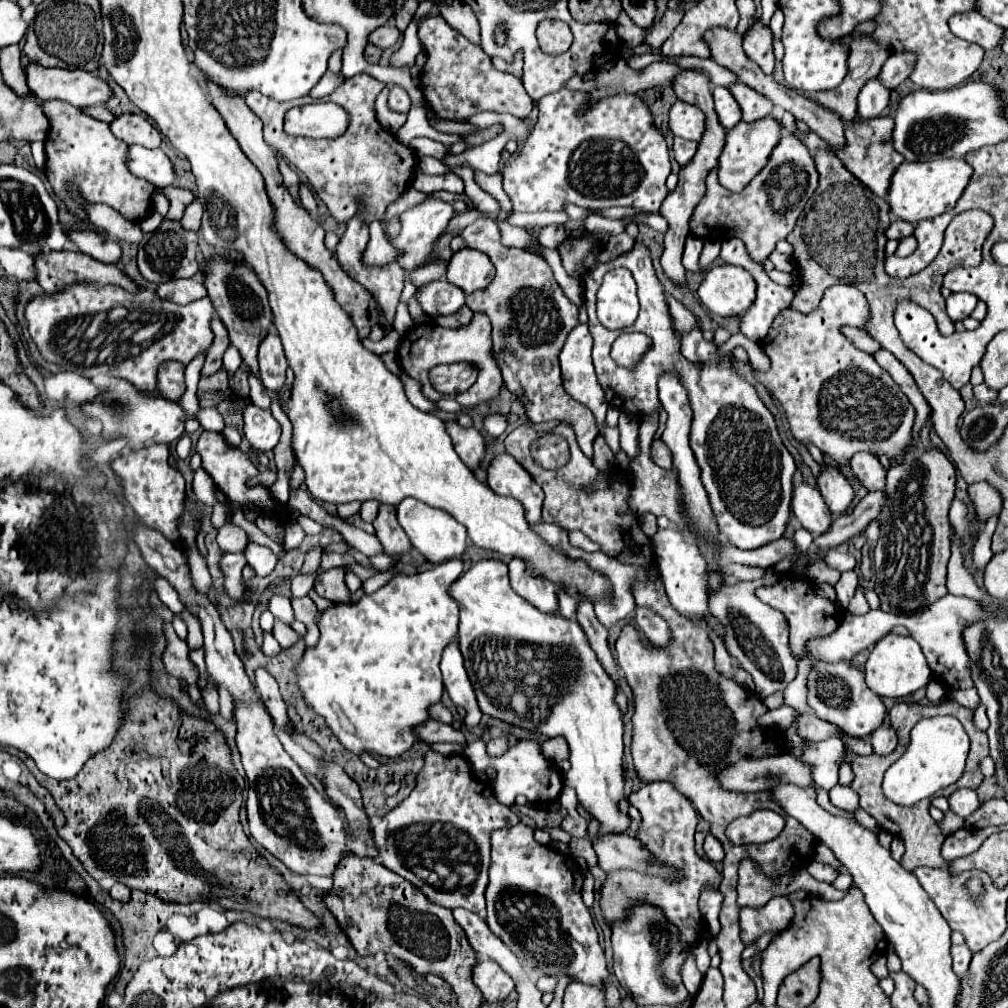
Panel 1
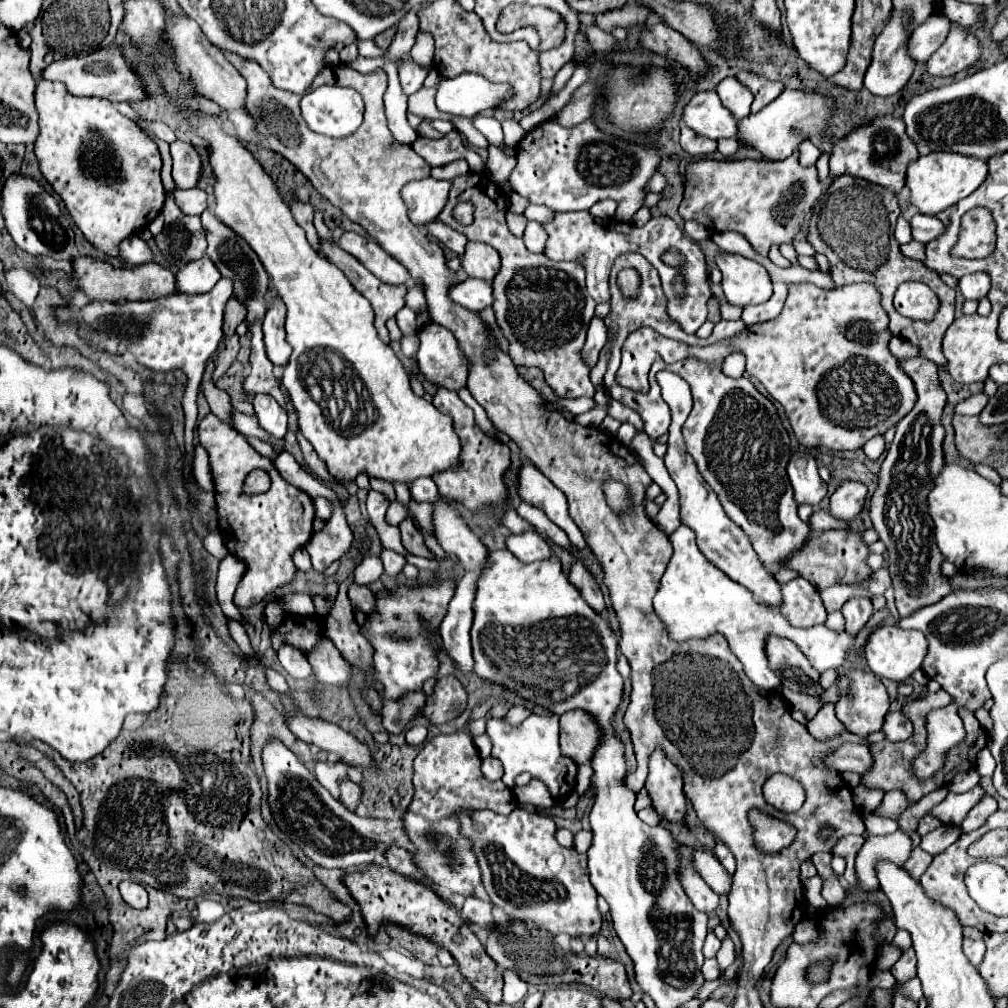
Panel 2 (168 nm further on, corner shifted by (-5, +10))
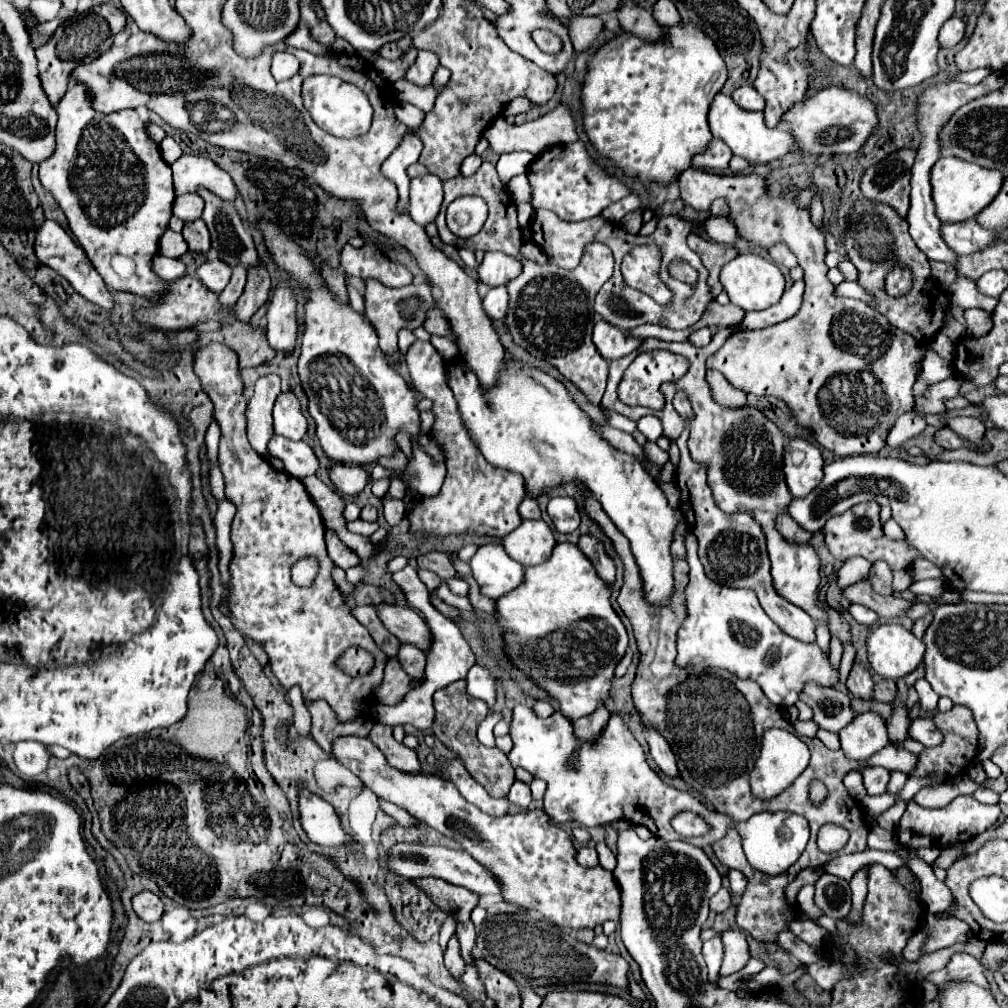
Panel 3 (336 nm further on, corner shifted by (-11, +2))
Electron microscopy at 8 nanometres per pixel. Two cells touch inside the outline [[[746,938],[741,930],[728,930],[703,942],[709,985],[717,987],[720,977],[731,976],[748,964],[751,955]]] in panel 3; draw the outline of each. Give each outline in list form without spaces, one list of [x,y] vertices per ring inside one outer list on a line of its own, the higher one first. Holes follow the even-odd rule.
[[[728,930],[722,933],[723,942],[723,962],[720,967],[719,974],[721,977],[731,976],[750,960],[749,946],[746,933],[741,930]]]
[[[714,936],[706,942],[703,942],[702,954],[707,964],[708,983],[717,987],[721,964],[723,962],[723,942],[721,936]]]

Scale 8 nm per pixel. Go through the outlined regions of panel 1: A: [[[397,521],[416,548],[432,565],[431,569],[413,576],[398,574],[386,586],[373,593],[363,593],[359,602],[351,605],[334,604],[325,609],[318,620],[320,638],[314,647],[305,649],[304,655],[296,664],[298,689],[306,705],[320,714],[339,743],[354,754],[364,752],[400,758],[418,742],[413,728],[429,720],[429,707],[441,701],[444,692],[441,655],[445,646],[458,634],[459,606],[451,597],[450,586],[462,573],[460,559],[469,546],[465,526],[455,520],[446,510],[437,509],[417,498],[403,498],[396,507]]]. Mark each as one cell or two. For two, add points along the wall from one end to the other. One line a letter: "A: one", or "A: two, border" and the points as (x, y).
A: two, border (459, 559), (446, 559), (432, 565)

